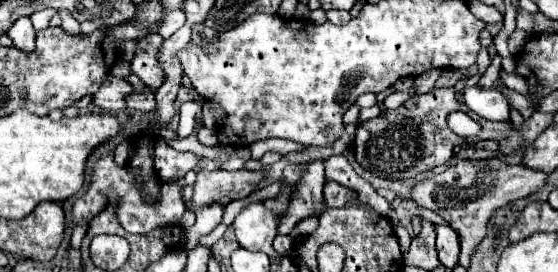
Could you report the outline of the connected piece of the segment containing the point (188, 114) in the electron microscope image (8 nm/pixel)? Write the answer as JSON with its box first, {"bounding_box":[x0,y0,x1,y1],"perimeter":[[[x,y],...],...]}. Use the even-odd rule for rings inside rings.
{"bounding_box":[176,101,203,138],"perimeter":[[[188,101],[180,106],[180,120],[176,134],[181,138],[188,137],[195,127],[195,116],[203,108],[203,103]]]}

